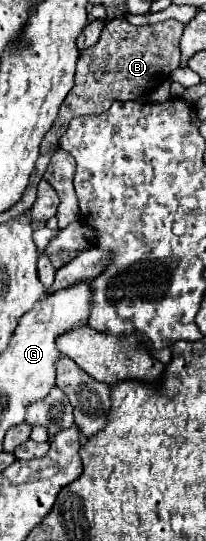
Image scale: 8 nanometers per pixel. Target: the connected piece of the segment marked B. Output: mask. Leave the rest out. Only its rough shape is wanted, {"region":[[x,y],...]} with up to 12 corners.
{"region":[[106,22],[46,132],[150,94],[180,66],[184,24]]}

